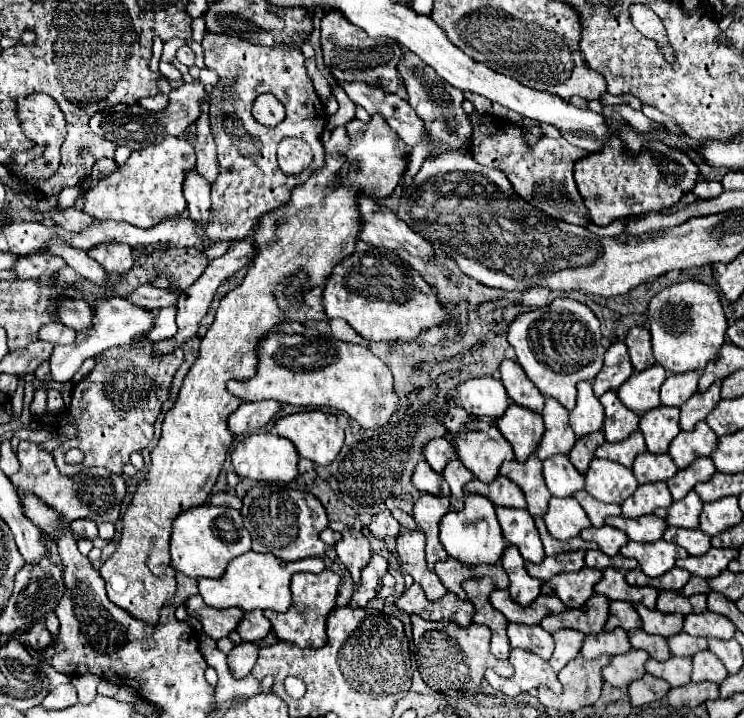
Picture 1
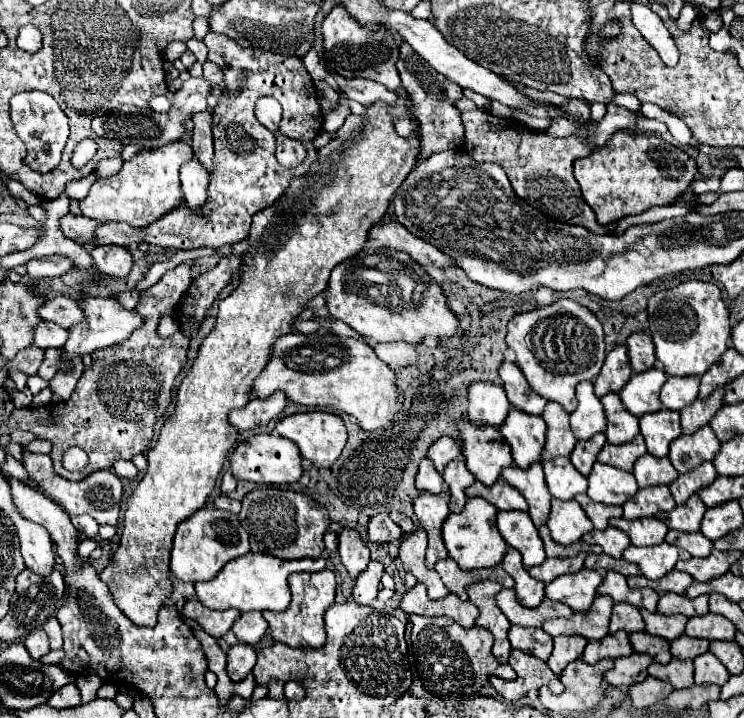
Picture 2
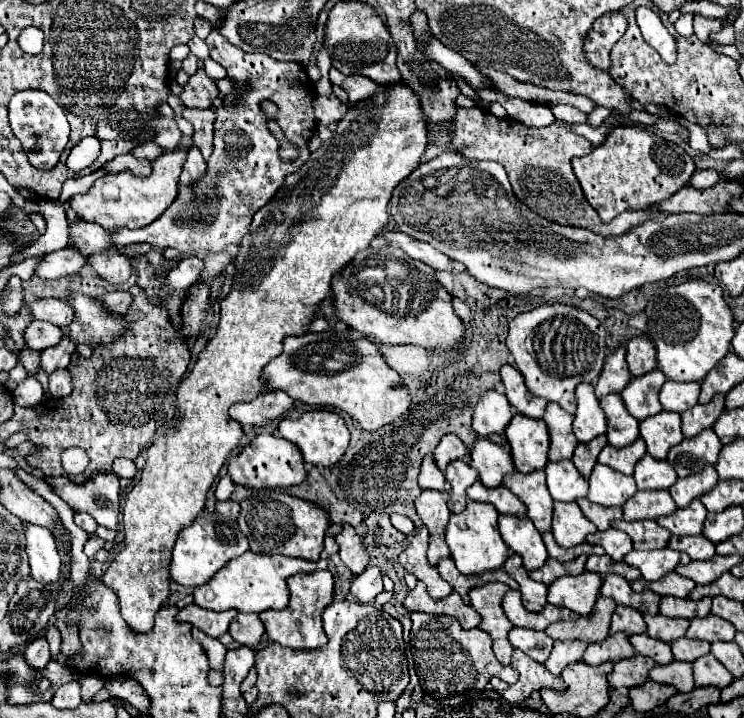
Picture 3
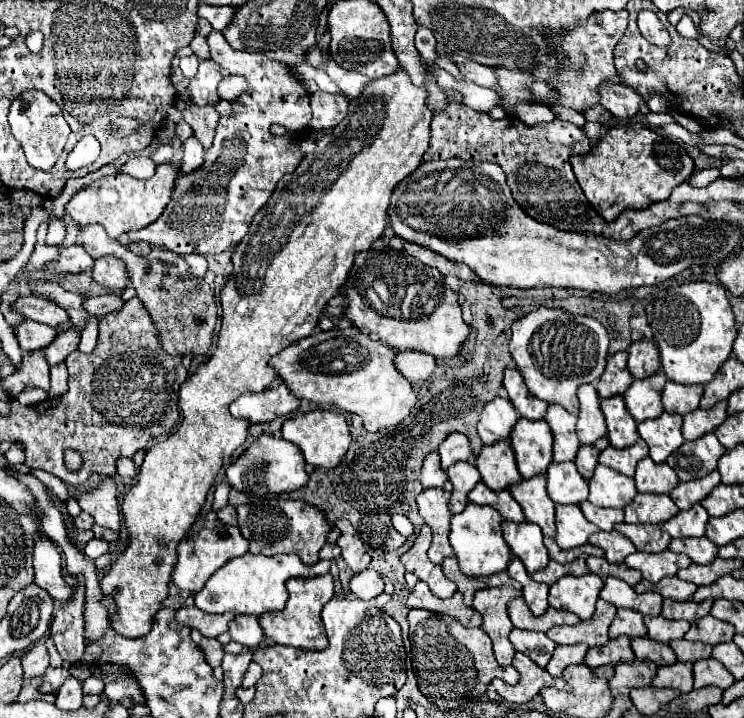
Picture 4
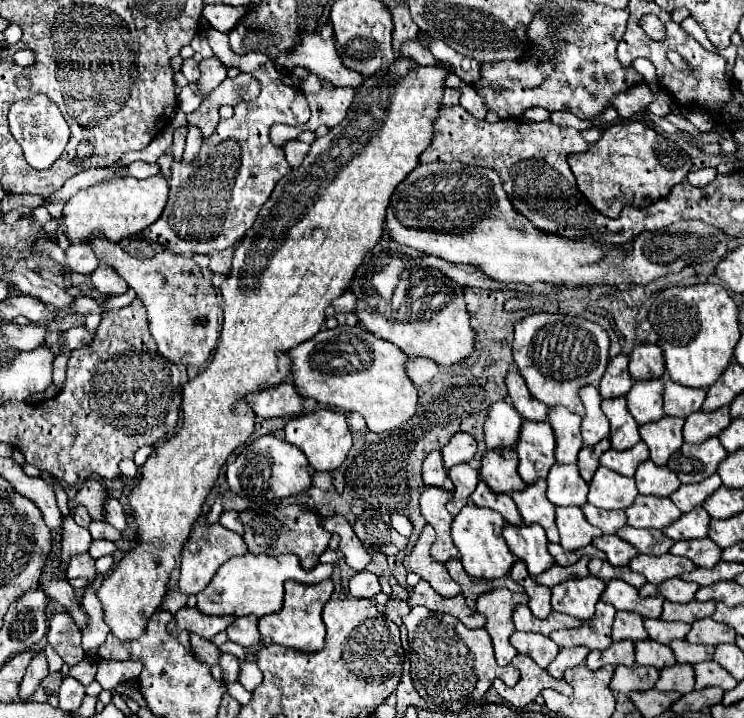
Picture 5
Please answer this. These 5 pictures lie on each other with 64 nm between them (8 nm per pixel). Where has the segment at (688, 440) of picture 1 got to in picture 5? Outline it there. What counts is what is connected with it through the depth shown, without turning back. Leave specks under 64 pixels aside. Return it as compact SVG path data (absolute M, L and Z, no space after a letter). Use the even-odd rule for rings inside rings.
M708 438L702 444L684 444L678 454L670 456L668 468L682 484L702 482L712 476L718 464L728 456L718 438Z

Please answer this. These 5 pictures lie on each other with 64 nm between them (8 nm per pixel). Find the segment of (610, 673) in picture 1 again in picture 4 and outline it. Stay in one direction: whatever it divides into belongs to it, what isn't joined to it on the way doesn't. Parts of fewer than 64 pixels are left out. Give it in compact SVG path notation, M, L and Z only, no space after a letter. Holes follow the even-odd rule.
M624 662L614 666L616 672L610 678L612 688L644 688L652 684L652 678L656 676L656 664L654 662Z

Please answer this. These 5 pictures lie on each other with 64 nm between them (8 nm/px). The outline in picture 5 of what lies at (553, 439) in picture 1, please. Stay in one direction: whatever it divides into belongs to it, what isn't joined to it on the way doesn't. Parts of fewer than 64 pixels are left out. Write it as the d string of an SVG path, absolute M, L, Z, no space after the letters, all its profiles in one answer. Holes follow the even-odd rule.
M562 406L548 410L548 422L556 434L556 460L560 464L576 464L576 456L584 446L580 424L582 418Z

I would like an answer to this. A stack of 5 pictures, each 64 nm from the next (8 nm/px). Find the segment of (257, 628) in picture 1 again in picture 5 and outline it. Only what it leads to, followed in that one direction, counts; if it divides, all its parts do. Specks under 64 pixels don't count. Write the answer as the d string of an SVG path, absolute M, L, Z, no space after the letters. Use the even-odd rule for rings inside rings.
M242 616L236 618L228 628L228 640L244 646L244 648L254 648L260 644L260 634L258 634L258 626L256 626L258 618L256 616Z

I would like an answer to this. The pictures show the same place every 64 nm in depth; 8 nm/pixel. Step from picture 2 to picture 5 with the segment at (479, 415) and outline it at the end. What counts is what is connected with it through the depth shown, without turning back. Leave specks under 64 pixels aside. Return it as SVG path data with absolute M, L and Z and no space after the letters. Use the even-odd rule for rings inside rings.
M496 402L490 408L484 426L486 446L490 450L516 448L516 442L520 440L520 428L522 428L522 416L508 402Z

